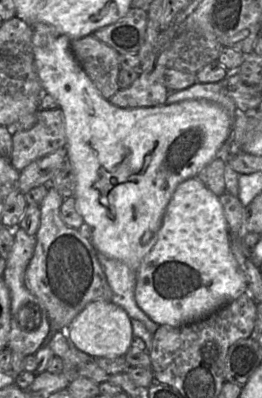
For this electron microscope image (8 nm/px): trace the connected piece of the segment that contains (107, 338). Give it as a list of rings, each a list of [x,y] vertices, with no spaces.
[[[107,300],[89,303],[65,329],[70,344],[97,357],[124,357],[134,338],[131,318],[120,306]]]

